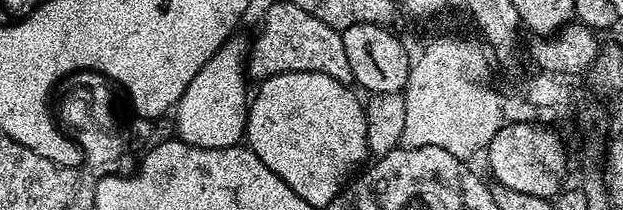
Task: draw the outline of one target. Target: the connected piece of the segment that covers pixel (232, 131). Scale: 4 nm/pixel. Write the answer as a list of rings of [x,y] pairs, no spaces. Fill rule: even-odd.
[[[230,39],[206,66],[202,66],[202,70],[198,70],[198,74],[194,74],[194,82],[186,86],[174,109],[175,135],[184,143],[199,148],[235,148],[245,139],[250,107],[250,88],[248,92],[246,79],[249,51],[247,39]]]

